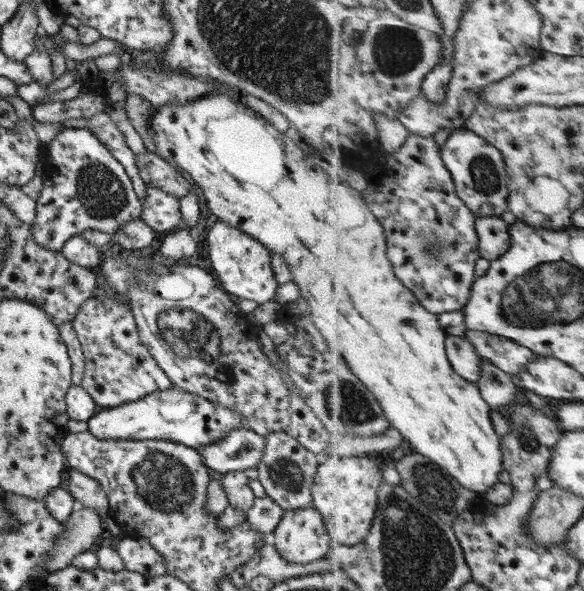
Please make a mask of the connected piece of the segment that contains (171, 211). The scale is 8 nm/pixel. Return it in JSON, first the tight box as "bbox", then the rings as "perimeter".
{"bbox":[139,184,184,233],"perimeter":[[[148,184],[145,186],[146,197],[141,200],[139,219],[157,233],[184,227],[177,197],[165,194]]]}

